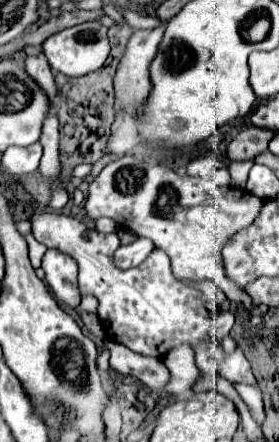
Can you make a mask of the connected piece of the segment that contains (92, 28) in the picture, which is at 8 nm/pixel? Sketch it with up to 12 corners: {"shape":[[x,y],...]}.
{"shape":[[85,21],[51,35],[51,69],[81,77],[107,55],[107,27]]}

